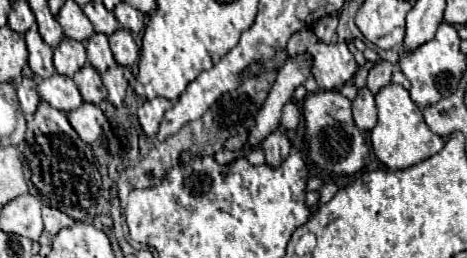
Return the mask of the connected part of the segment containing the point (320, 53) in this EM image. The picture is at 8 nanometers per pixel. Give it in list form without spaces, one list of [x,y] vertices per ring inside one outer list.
[[[307,28],[290,36],[288,56],[308,52],[314,60],[312,76],[322,90],[336,90],[350,82],[358,70],[358,64],[346,42],[324,44],[318,42],[312,29]]]

